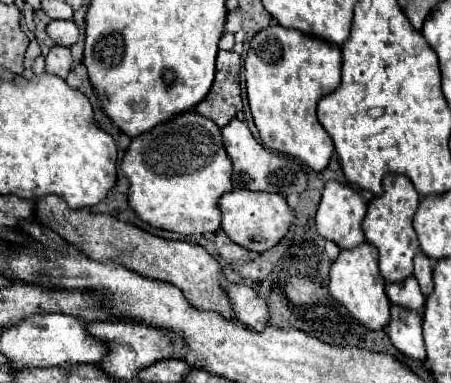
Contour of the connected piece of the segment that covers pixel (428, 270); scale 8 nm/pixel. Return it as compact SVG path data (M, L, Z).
M424 252L414 256L414 276L420 282L422 294L428 296L432 292L432 260Z

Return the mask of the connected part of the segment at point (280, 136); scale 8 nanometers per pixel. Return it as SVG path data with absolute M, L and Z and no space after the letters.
M272 24L250 40L244 70L248 102L262 144L274 152L300 158L312 170L322 172L328 166L334 144L316 118L316 104L324 94L340 86L340 46Z

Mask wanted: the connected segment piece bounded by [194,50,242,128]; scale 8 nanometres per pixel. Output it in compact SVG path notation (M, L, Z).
M218 52L216 60L216 78L208 92L208 96L194 108L202 116L210 116L220 128L224 128L238 110L242 110L240 84L236 84L236 76L240 72L240 54L236 52Z

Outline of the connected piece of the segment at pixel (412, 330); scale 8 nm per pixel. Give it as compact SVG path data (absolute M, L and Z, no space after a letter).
M392 306L392 320L386 328L392 344L414 360L424 360L424 340L422 340L422 314L412 312L402 306Z

